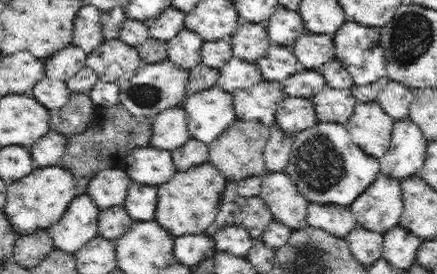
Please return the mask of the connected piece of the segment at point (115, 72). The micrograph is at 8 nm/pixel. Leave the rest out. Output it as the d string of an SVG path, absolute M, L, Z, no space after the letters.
M119 38L104 41L86 58L86 66L93 69L102 81L119 83L129 80L141 65L136 48L128 46Z

